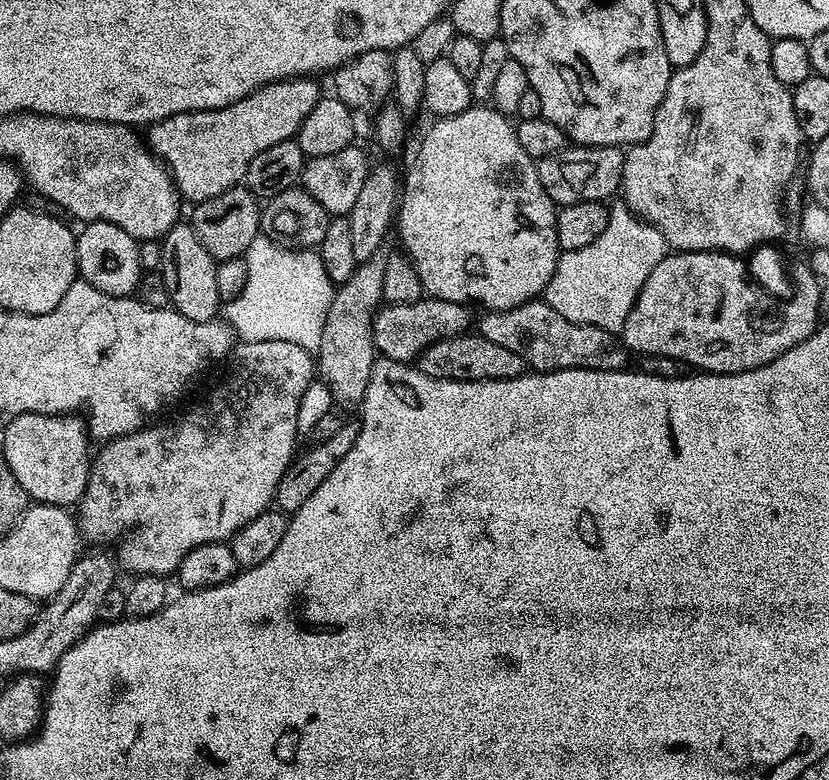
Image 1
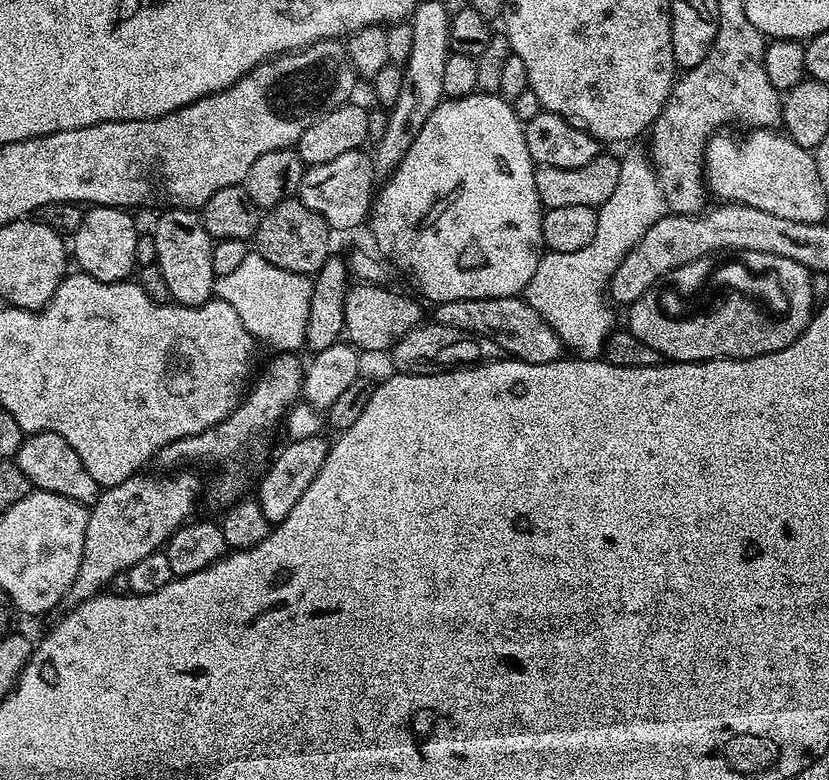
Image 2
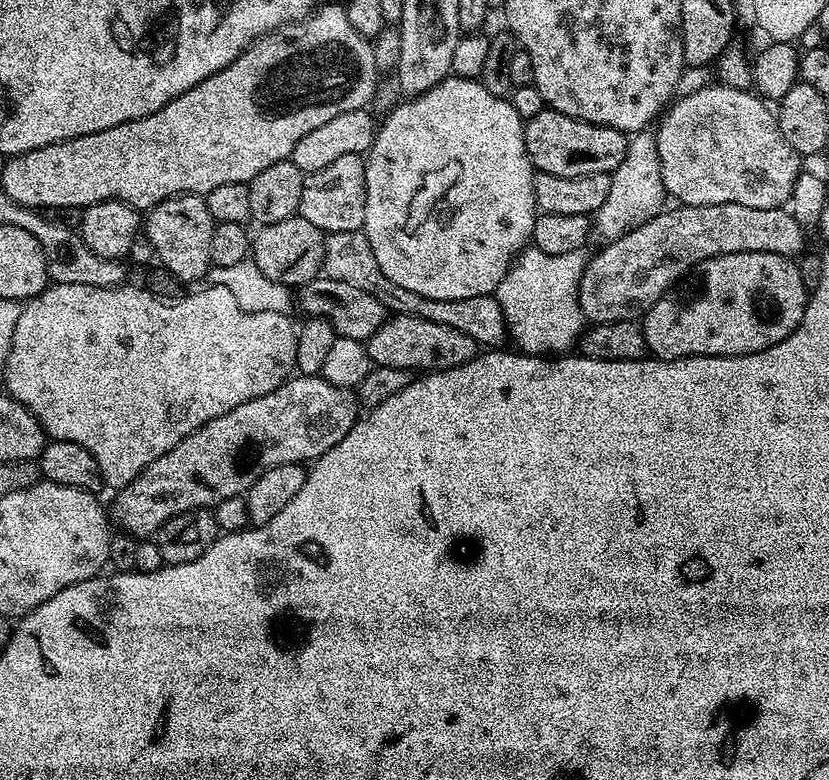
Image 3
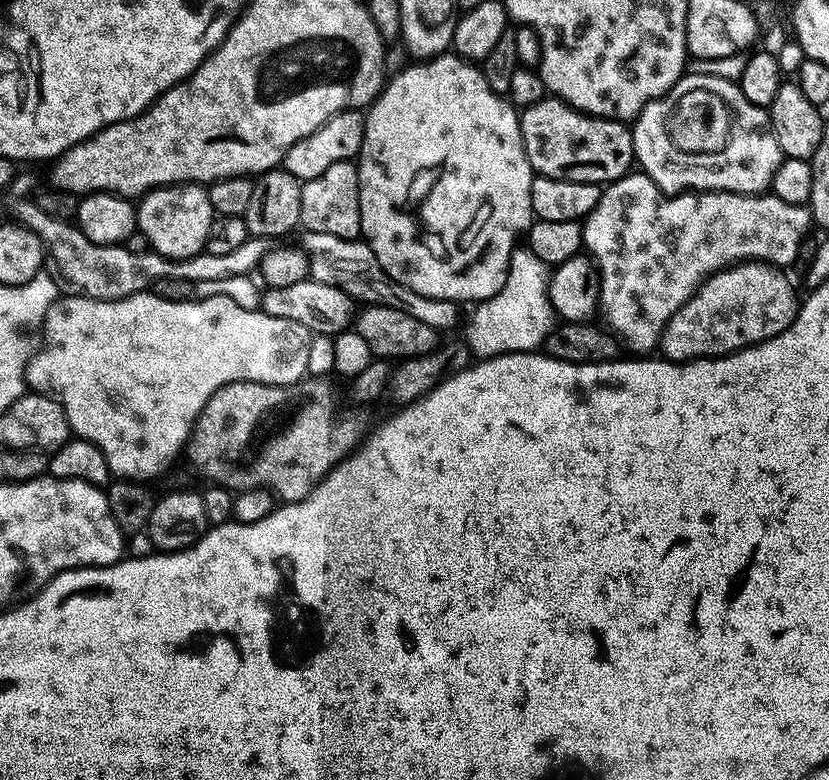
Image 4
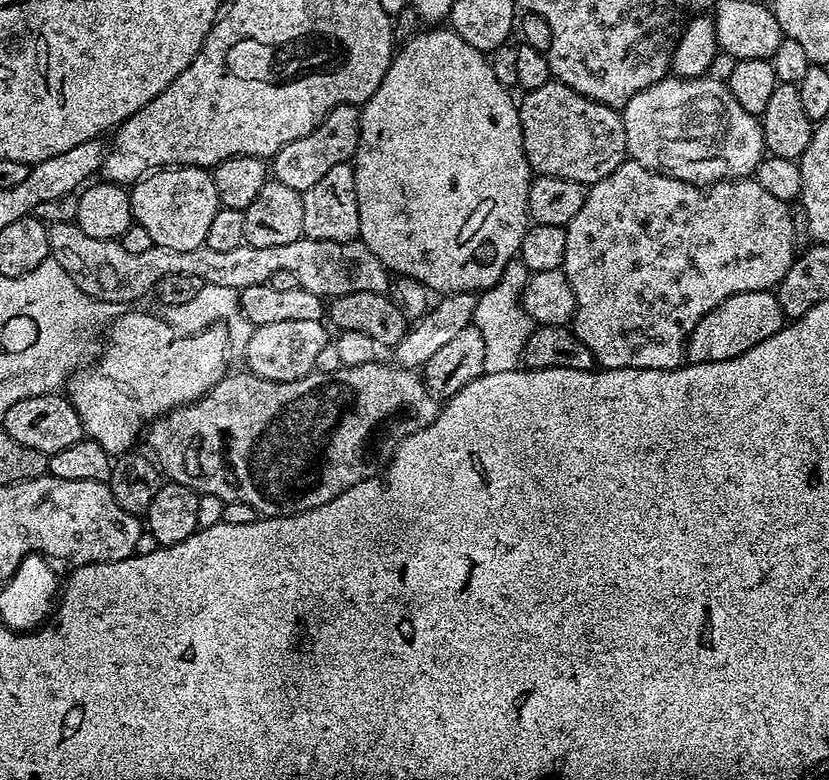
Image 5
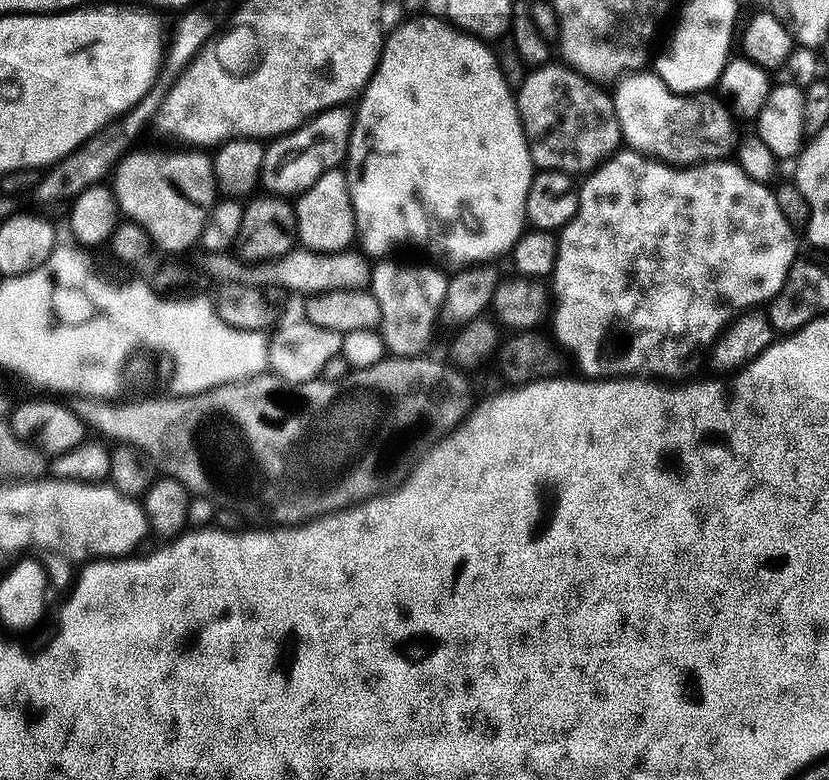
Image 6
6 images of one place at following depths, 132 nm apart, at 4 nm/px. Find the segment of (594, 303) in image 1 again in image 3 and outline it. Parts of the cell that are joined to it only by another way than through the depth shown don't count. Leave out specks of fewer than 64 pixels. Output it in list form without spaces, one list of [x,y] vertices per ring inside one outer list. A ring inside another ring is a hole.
[[[645,130],[642,132],[633,132],[628,136],[628,145],[626,146],[626,158],[622,158],[622,166],[618,166],[612,173],[610,173],[612,181],[610,182],[610,195],[607,196],[606,202],[602,202],[600,209],[594,213],[594,232],[598,237],[601,236],[601,241],[611,242],[617,240],[620,236],[625,236],[631,228],[637,228],[639,224],[644,224],[650,218],[654,218],[665,207],[666,193],[664,191],[664,183],[662,182],[662,162],[658,162],[658,142],[655,135],[651,131]],[[529,246],[508,267],[508,273],[502,278],[494,295],[496,301],[502,306],[509,337],[512,342],[518,344],[516,346],[523,353],[552,356],[571,351],[577,345],[579,336],[586,327],[584,311],[578,298],[582,274],[590,259],[589,253],[586,253],[587,251],[581,250],[570,254],[546,254],[534,246]]]

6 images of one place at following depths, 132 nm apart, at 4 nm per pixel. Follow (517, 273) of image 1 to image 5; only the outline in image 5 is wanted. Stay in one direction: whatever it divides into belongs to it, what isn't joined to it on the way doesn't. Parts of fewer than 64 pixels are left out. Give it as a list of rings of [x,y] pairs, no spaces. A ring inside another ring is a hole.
[[[436,26],[436,27],[433,27],[433,28],[432,28],[432,29],[431,29],[431,30],[424,30],[424,31],[428,31],[428,32],[420,32],[420,33],[418,33],[418,34],[417,34],[417,36],[416,36],[416,37],[414,37],[414,38],[413,38],[413,40],[412,40],[412,41],[410,41],[410,42],[409,42],[409,44],[408,44],[408,45],[406,45],[406,46],[405,46],[405,48],[404,48],[404,49],[402,49],[402,50],[401,50],[401,52],[400,52],[400,49],[399,49],[399,51],[397,51],[397,52],[396,52],[396,53],[395,53],[395,55],[393,55],[393,57],[392,57],[392,64],[391,64],[391,66],[389,66],[389,68],[388,68],[388,69],[387,69],[387,70],[386,70],[386,78],[382,78],[382,86],[378,86],[378,90],[374,90],[374,94],[373,94],[373,95],[372,95],[372,96],[371,96],[371,97],[370,97],[370,98],[369,98],[369,100],[367,100],[367,102],[366,102],[366,103],[365,103],[365,104],[363,104],[363,106],[362,106],[362,111],[361,111],[361,113],[360,113],[360,141],[359,141],[359,142],[358,142],[358,150],[357,150],[357,151],[356,151],[356,154],[355,154],[355,157],[354,157],[354,167],[355,167],[355,170],[356,170],[356,189],[357,189],[357,190],[358,190],[358,222],[359,222],[359,223],[360,223],[360,234],[359,234],[359,237],[358,237],[358,239],[359,239],[359,241],[360,241],[360,243],[361,243],[361,244],[365,244],[365,246],[367,246],[367,248],[369,248],[369,250],[371,250],[371,252],[372,252],[372,253],[373,253],[373,254],[375,254],[375,255],[376,255],[376,257],[377,257],[377,258],[378,258],[378,259],[380,259],[380,261],[382,261],[382,263],[383,263],[383,264],[384,264],[384,267],[385,267],[385,268],[387,268],[387,269],[388,269],[388,271],[389,271],[389,273],[392,273],[392,274],[395,274],[395,275],[396,275],[396,276],[397,276],[397,277],[400,277],[400,278],[401,278],[401,277],[408,277],[408,278],[410,278],[410,279],[414,279],[414,280],[417,280],[417,282],[418,282],[418,283],[420,283],[420,284],[422,284],[422,285],[424,285],[424,286],[425,286],[425,288],[427,288],[427,289],[428,289],[428,290],[431,290],[431,291],[432,291],[432,292],[433,292],[433,293],[435,293],[435,292],[434,292],[434,291],[436,291],[436,294],[447,294],[447,293],[449,293],[449,292],[475,292],[475,293],[477,293],[477,294],[479,294],[479,293],[481,293],[481,292],[485,292],[485,290],[487,290],[487,289],[488,289],[488,288],[489,288],[489,287],[490,287],[490,286],[494,286],[494,285],[495,285],[495,284],[496,284],[496,283],[497,283],[497,282],[498,282],[498,278],[502,278],[502,274],[503,274],[503,273],[504,273],[504,271],[505,271],[505,270],[506,270],[506,266],[507,266],[507,265],[508,265],[508,263],[510,263],[510,262],[511,262],[511,261],[512,261],[512,260],[514,260],[514,259],[517,259],[517,256],[518,256],[518,253],[519,253],[519,250],[520,250],[520,243],[521,243],[521,242],[522,242],[522,238],[523,238],[523,237],[524,237],[524,235],[525,235],[525,234],[526,234],[526,230],[527,230],[527,229],[528,229],[528,227],[529,227],[529,226],[530,226],[530,221],[529,221],[529,218],[528,218],[528,182],[529,182],[529,179],[530,179],[530,169],[529,169],[529,167],[528,167],[528,159],[527,159],[527,158],[526,158],[526,154],[525,154],[525,153],[524,153],[524,147],[523,147],[523,146],[522,146],[522,130],[521,130],[521,129],[520,129],[520,110],[519,110],[519,107],[518,107],[518,104],[517,104],[517,101],[516,101],[516,100],[515,100],[515,99],[514,99],[514,96],[513,96],[513,100],[512,100],[512,95],[513,95],[513,93],[512,93],[512,92],[511,92],[511,91],[509,91],[509,89],[506,89],[506,88],[504,88],[504,87],[503,87],[503,86],[502,86],[502,82],[498,82],[498,78],[494,78],[494,70],[493,70],[493,69],[492,69],[492,62],[491,62],[491,59],[489,59],[489,57],[488,57],[488,56],[487,56],[487,55],[485,55],[485,53],[483,53],[483,52],[479,52],[479,51],[478,51],[478,49],[477,49],[477,48],[475,48],[475,47],[474,47],[474,46],[470,46],[470,42],[466,42],[466,41],[465,41],[465,40],[464,40],[464,39],[462,39],[462,38],[461,38],[461,37],[460,37],[460,35],[459,35],[459,34],[458,34],[458,33],[457,33],[457,32],[453,32],[453,31],[451,31],[451,30],[449,30],[449,29],[448,29],[448,28],[447,28],[447,27],[444,27],[444,26]]]

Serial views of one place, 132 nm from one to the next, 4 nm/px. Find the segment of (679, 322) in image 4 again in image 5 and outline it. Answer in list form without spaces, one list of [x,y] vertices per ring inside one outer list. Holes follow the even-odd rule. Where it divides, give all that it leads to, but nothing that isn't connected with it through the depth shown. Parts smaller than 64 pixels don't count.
[[[754,290],[734,294],[714,306],[714,310],[710,310],[710,314],[706,314],[694,326],[686,345],[687,359],[693,364],[709,364],[741,356],[750,350],[750,346],[758,346],[758,342],[766,342],[766,338],[778,334],[785,323],[786,318],[775,291]]]

